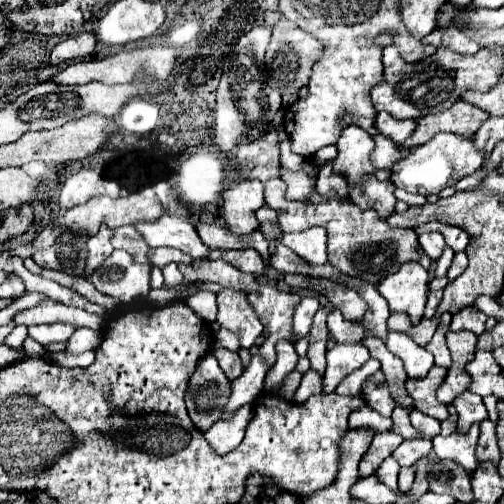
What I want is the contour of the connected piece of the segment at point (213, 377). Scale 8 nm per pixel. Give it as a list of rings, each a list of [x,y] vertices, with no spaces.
[[[208,354],[198,362],[186,390],[186,408],[200,432],[206,432],[216,420],[230,398],[230,380],[224,376],[218,360]]]

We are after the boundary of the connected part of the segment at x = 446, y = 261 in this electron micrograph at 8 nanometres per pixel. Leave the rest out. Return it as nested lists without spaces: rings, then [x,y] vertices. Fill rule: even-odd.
[[[446,246],[444,252],[442,252],[442,256],[440,256],[438,262],[436,262],[434,274],[436,274],[436,276],[446,276],[446,272],[448,272],[448,268],[450,268],[450,264],[452,264],[452,258],[454,258],[454,252]]]

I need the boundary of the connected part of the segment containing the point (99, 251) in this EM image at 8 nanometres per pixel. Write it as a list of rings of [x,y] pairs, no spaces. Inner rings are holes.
[[[102,226],[94,236],[88,238],[88,262],[86,262],[86,274],[92,274],[110,254],[112,254],[112,234],[114,230],[108,226]]]

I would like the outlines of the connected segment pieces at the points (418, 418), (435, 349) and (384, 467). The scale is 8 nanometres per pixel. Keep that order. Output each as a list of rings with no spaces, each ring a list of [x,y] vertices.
[[[410,410],[410,422],[420,434],[420,438],[432,440],[436,434],[440,434],[440,422],[436,418],[420,414],[420,410]]]
[[[448,312],[442,314],[440,326],[438,326],[432,342],[426,346],[426,348],[434,354],[434,364],[436,364],[436,366],[444,366],[444,368],[448,368],[450,362],[452,362],[452,360],[450,360],[450,350],[448,350],[446,340],[444,340],[446,332],[450,330],[450,318],[452,318],[452,314],[448,314]]]
[[[390,456],[388,460],[384,460],[384,462],[380,464],[380,468],[378,468],[374,474],[376,474],[376,478],[378,478],[382,484],[386,484],[392,492],[398,492],[398,486],[396,486],[396,476],[398,476],[398,470],[400,470],[398,462]]]

